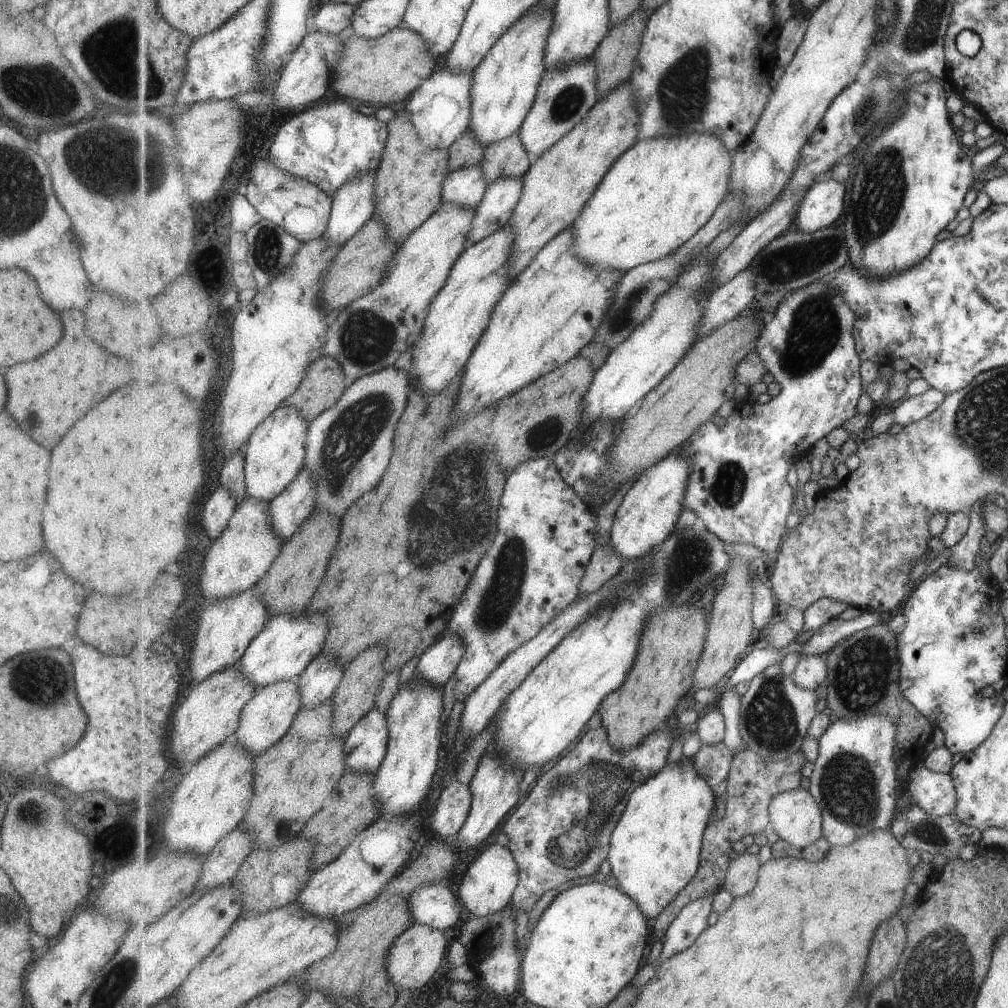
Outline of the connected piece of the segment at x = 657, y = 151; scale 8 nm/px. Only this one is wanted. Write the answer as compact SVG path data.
M691 134L679 138L650 138L639 140L629 148L605 174L604 181L585 206L583 214L573 224L577 260L591 268L617 268L631 271L641 264L651 263L678 250L688 242L713 216L729 191L733 173L734 152L728 150L717 134Z

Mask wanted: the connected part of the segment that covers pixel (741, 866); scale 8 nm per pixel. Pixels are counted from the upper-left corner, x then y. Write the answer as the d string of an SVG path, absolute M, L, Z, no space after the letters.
M744 852L730 863L724 889L731 892L734 897L749 894L757 886L761 868L761 860L759 860L758 854Z

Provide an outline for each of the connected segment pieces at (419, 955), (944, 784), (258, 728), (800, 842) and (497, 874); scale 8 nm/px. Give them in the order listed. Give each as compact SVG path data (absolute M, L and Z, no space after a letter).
M414 923L401 934L400 938L397 938L396 942L393 942L389 952L388 972L393 984L399 989L426 993L427 982L435 976L441 962L446 960L447 944L449 945L449 940L444 931Z
M924 761L910 771L907 788L914 803L931 818L941 818L956 810L956 790L951 776L929 770Z
M299 677L277 682L273 686L265 686L255 694L255 697L246 705L241 715L241 723L233 740L239 743L243 750L247 750L253 758L261 755L265 750L275 746L281 738L292 729L297 714L301 710L301 694Z
M795 789L775 796L769 808L771 829L801 850L824 837L824 814L810 791Z
M493 843L485 847L467 869L459 887L460 900L471 916L489 916L497 914L512 903L517 886L520 886L520 867L512 851L501 844Z

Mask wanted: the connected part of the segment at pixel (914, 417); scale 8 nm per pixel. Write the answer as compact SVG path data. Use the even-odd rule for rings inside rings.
M931 387L924 394L907 397L899 404L892 406L892 424L900 425L903 428L922 420L941 406L943 398L941 390L934 387Z

